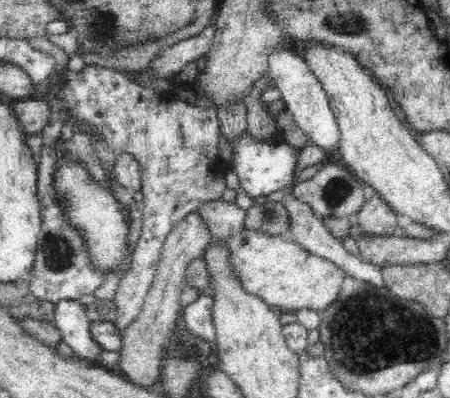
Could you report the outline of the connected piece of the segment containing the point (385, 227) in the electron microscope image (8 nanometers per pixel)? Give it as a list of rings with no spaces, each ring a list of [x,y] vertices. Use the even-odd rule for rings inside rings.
[[[378,193],[365,201],[356,216],[355,222],[362,235],[395,235],[397,231],[397,214]]]

